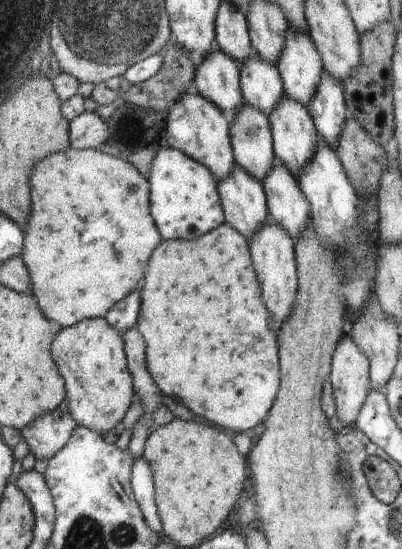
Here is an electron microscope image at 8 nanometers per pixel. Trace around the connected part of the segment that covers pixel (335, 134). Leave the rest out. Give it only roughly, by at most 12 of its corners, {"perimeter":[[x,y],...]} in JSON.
{"perimeter":[[323,69],[306,106],[334,148],[348,119],[341,79]]}

